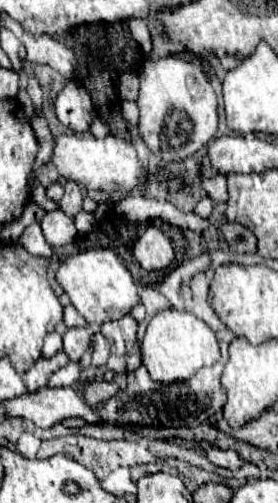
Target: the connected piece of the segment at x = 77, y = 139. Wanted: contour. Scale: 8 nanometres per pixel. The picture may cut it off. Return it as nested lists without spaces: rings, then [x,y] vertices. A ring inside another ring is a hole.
[[[61,133],[55,137],[51,163],[57,167],[59,175],[79,185],[85,185],[89,191],[99,189],[107,193],[129,193],[133,187],[149,179],[149,173],[141,169],[135,147],[129,141],[123,141],[113,135],[107,135],[105,139],[95,139],[91,135]]]

